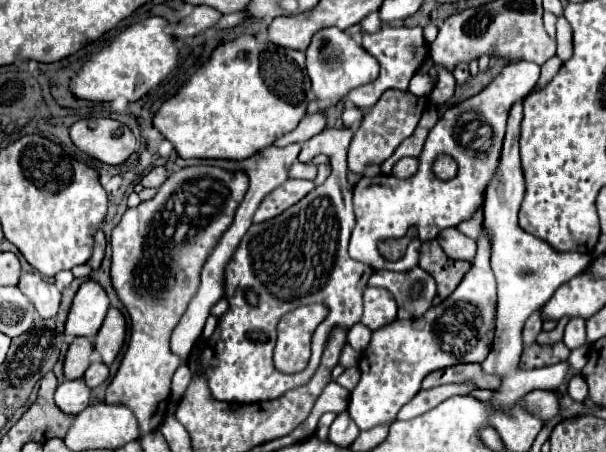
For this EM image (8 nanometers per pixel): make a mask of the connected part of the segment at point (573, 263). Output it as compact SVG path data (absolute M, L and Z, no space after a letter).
M522 101L514 103L510 111L504 145L500 153L500 165L496 167L496 173L486 189L486 203L484 203L484 231L490 237L490 263L498 281L498 321L496 321L492 349L480 365L484 373L502 377L502 385L496 389L496 395L492 397L492 403L498 407L502 407L502 401L520 401L520 397L532 389L560 387L562 383L566 383L570 375L568 361L548 365L536 371L518 369L518 361L522 353L520 333L524 321L534 311L538 311L564 281L572 279L576 273L584 269L584 265L590 263L590 255L558 253L556 249L550 249L548 243L540 241L538 237L532 237L518 225L518 209L524 197L524 177L522 177L520 155L518 155L520 121L522 121Z

